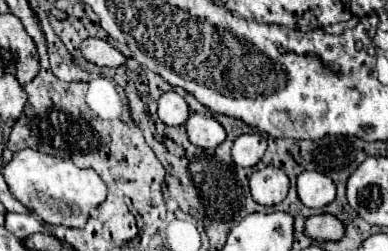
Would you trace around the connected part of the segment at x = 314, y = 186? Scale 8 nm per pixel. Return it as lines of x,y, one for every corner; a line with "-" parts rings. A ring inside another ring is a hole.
302,172
296,180
298,198
308,208
322,208
336,196
334,182
320,172

